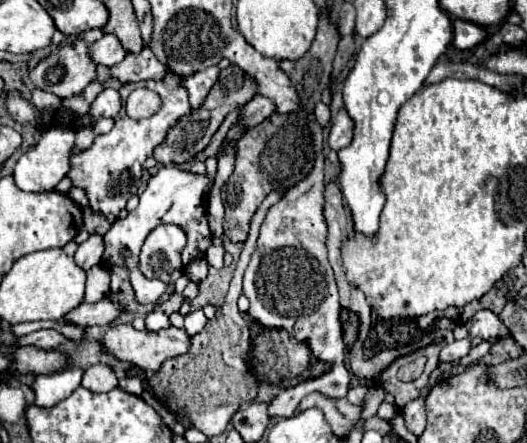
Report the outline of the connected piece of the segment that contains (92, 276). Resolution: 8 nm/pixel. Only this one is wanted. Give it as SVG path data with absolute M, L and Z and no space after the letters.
M98 264L88 270L86 282L86 302L98 302L110 294L110 270L104 264Z

